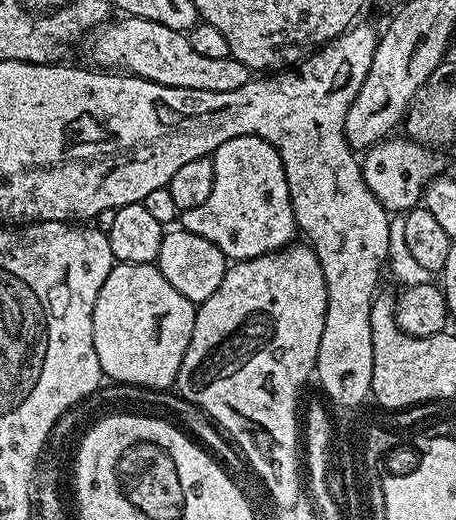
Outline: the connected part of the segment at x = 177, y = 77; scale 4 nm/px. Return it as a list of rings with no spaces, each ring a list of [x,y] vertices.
[[[118,17],[97,27],[88,35],[89,58],[94,67],[124,72],[171,88],[199,88],[199,92],[232,92],[251,80],[251,72],[232,56],[214,60],[191,48],[188,33],[167,28],[155,20]]]

